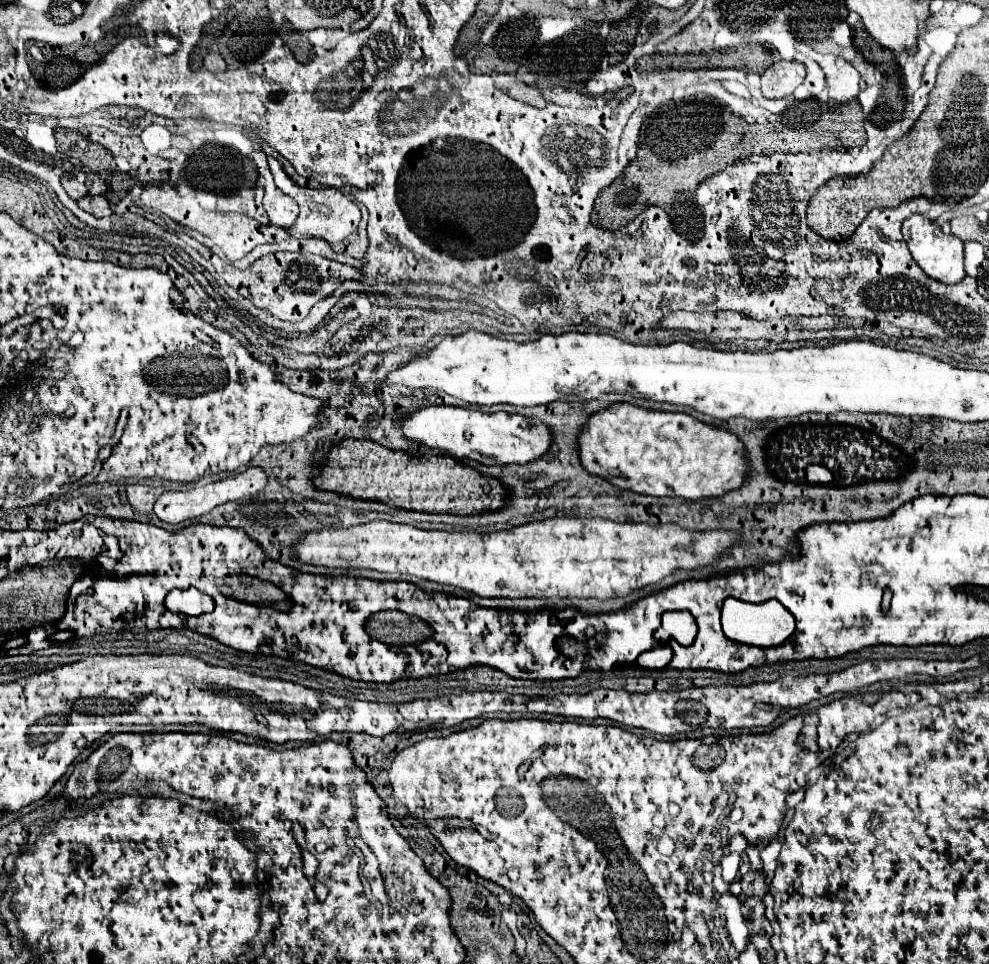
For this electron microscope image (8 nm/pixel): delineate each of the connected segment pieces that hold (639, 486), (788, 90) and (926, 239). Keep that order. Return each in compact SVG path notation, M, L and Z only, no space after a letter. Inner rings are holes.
M612 403L608 409L600 409L588 417L588 421L580 427L576 441L580 451L580 463L588 473L604 477L620 489L642 495L682 497L690 501L702 497L718 497L726 491L740 487L746 475L744 447L740 445L738 437L720 427L706 425L686 413L666 413L642 409L630 403ZM612 469L616 469L620 475L612 475Z
M778 61L762 73L764 97L788 97L804 81L806 67L798 61Z
M910 215L902 223L902 235L904 235L904 241L908 243L908 249L914 257L914 261L922 267L922 271L926 275L930 275L938 281L944 281L944 283L956 283L966 275L966 271L964 271L964 243L958 237L954 237L952 233L946 235L932 221L928 221L920 215Z

